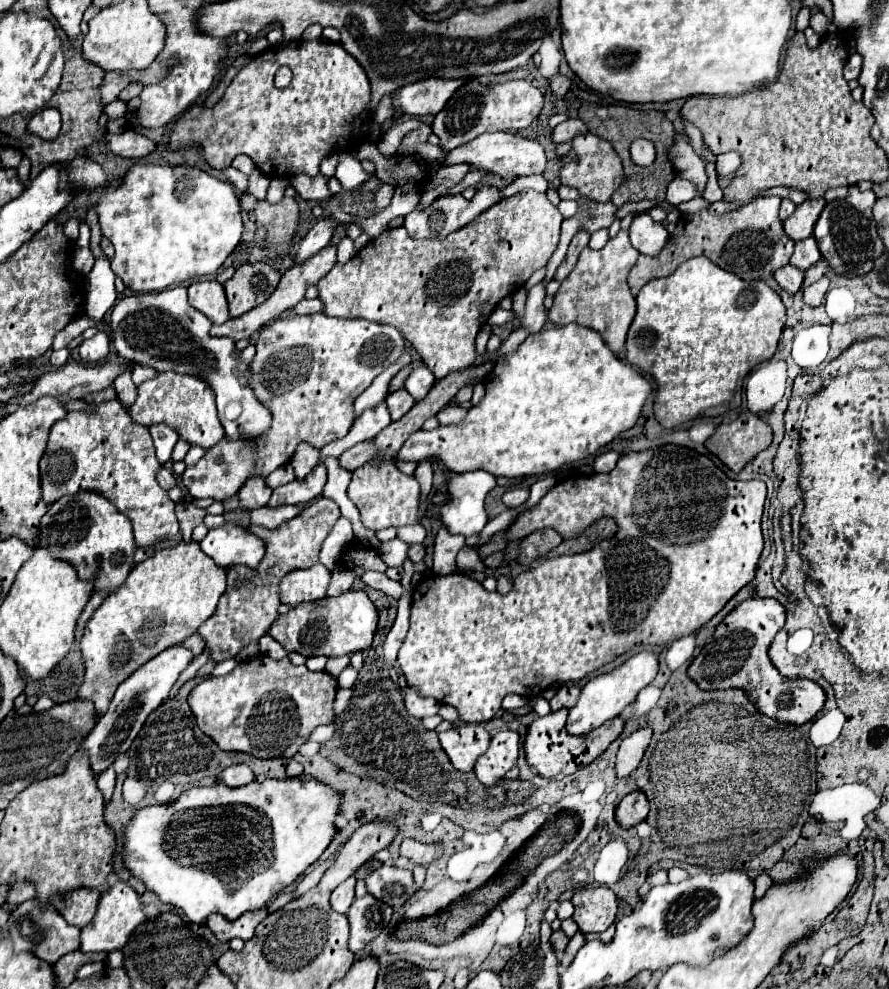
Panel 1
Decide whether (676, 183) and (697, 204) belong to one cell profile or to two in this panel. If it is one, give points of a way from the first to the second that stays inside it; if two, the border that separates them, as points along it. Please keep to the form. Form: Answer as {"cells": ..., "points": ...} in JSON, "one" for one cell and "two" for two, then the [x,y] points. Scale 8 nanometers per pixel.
{"cells":"two","points":[[677,207],[680,204],[689,202],[698,195],[701,195]]}

